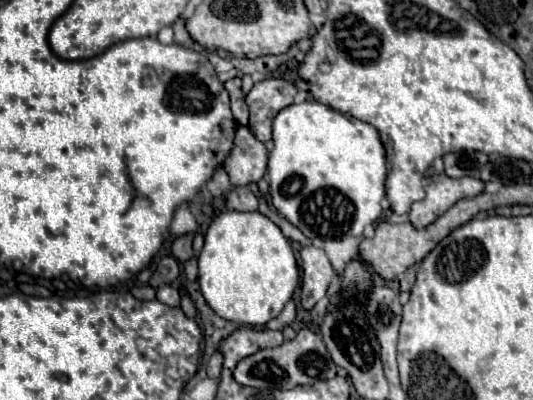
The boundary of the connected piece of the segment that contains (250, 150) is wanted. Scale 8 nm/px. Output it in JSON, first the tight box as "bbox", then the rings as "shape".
{"bbox":[224,126,268,186],"shape":[[[238,126],[234,134],[234,148],[224,160],[224,170],[228,172],[230,182],[234,186],[248,186],[250,182],[258,182],[266,172],[266,160],[268,160],[268,150],[264,148],[264,144],[256,140],[246,126]]]}

